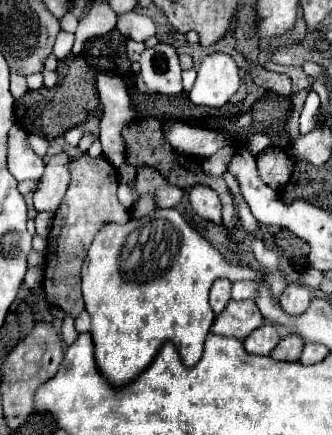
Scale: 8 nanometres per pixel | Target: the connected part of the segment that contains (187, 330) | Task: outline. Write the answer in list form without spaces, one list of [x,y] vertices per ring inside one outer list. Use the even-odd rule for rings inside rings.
[[[155,210],[145,218],[131,218],[127,224],[105,226],[91,244],[83,264],[83,300],[91,316],[95,362],[101,376],[113,388],[127,386],[153,362],[165,342],[175,344],[187,368],[195,366],[215,318],[209,306],[209,290],[217,278],[243,280],[243,268],[227,264],[219,250],[193,230],[177,210]]]

